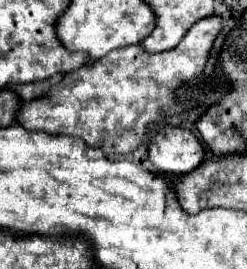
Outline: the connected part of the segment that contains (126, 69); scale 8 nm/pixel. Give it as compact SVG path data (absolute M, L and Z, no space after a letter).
M208 16L196 22L188 30L188 34L180 40L180 44L168 52L148 54L138 44L126 46L124 50L112 50L112 54L106 54L104 58L88 62L82 68L74 70L72 74L64 74L64 78L56 86L52 86L52 90L48 90L44 98L24 102L16 114L16 122L26 130L40 130L54 136L62 134L62 136L82 138L88 146L100 148L108 158L128 156L142 142L150 124L156 124L166 116L172 116L184 110L184 106L178 106L174 100L176 90L182 88L186 80L192 80L204 72L208 54L212 50L212 44L220 28L222 28L222 20L218 16Z

